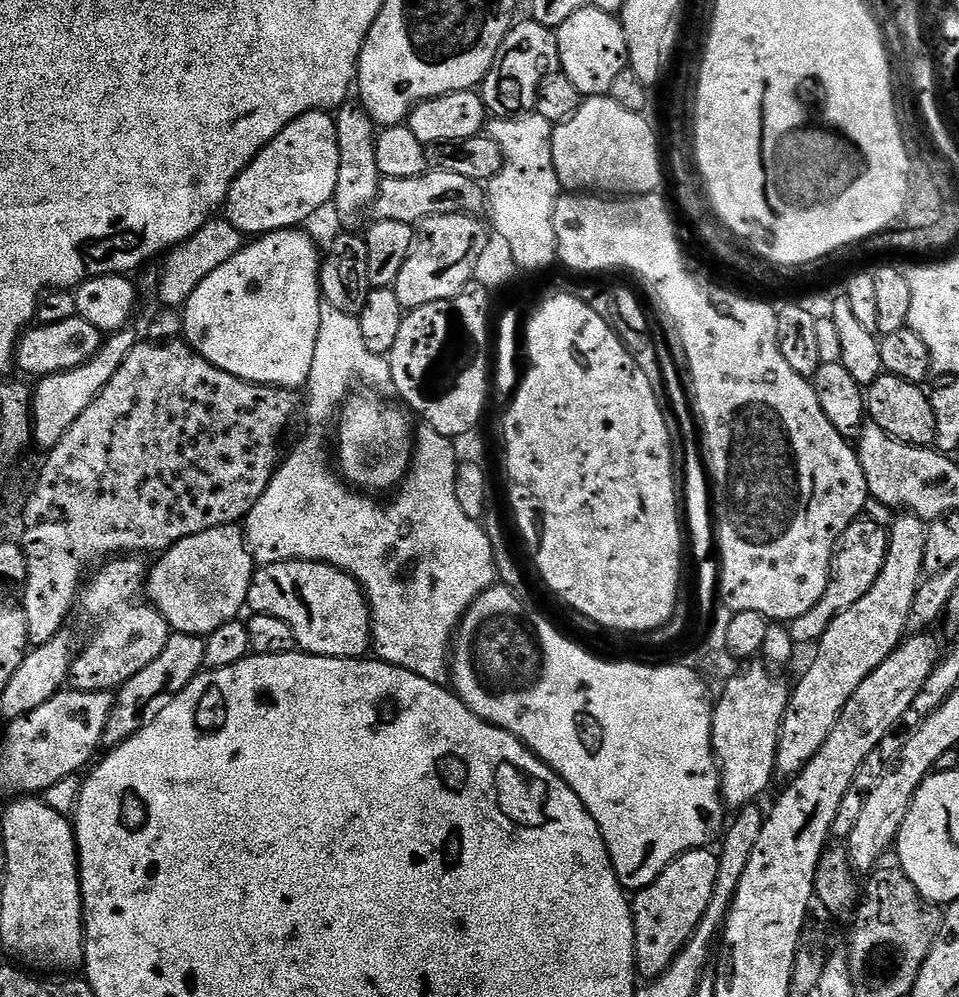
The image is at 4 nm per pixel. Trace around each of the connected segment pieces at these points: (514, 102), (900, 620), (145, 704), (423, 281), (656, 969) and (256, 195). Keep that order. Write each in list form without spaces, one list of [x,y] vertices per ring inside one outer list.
[[[524,18],[521,24],[519,21],[509,28],[478,91],[484,97],[484,107],[493,117],[521,117],[535,109],[538,86],[542,84],[542,78],[558,71],[560,55],[555,31],[534,22],[531,18]]]
[[[904,512],[892,525],[887,525],[888,549],[885,562],[874,584],[862,598],[849,609],[842,610],[830,622],[829,628],[815,645],[816,653],[808,664],[808,669],[800,676],[796,688],[791,689],[786,706],[786,714],[780,723],[780,737],[776,747],[776,771],[784,778],[800,773],[822,750],[822,742],[830,738],[834,722],[842,714],[846,702],[890,658],[890,654],[905,639],[910,606],[914,604],[914,594],[918,590],[924,571],[926,538],[928,530],[925,521],[912,512]]]
[[[172,632],[166,646],[162,646],[162,654],[158,654],[158,658],[150,662],[150,666],[138,670],[134,678],[130,678],[118,689],[112,701],[110,718],[106,722],[104,731],[103,747],[105,749],[111,750],[117,744],[126,742],[131,736],[138,734],[138,730],[154,722],[154,718],[158,718],[158,714],[166,710],[168,701],[177,696],[194,677],[200,675],[206,658],[204,641],[203,636]]]
[[[467,212],[438,214],[415,225],[410,254],[398,270],[394,291],[401,308],[421,308],[430,302],[454,298],[473,283],[474,261],[480,246],[483,223]]]
[[[696,848],[692,852],[683,852],[650,886],[639,889],[631,897],[632,917],[634,918],[634,950],[636,951],[636,970],[645,981],[657,980],[674,962],[674,958],[686,946],[686,942],[694,934],[698,922],[702,922],[702,914],[706,914],[706,906],[710,906],[710,898],[714,894],[714,882],[718,878],[718,856],[708,848]]]
[[[324,110],[302,114],[238,174],[228,191],[226,219],[252,238],[283,228],[300,228],[319,208],[333,203],[339,169],[335,119]]]

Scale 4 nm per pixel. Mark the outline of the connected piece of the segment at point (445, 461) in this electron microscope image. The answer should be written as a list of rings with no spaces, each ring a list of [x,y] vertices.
[[[427,426],[421,427],[414,436],[414,451],[412,454],[412,466],[408,470],[408,475],[404,477],[404,483],[400,485],[396,496],[389,504],[375,504],[373,497],[368,494],[361,494],[353,490],[347,483],[342,482],[341,477],[330,467],[330,460],[324,457],[324,440],[318,433],[312,432],[292,453],[285,455],[281,459],[276,473],[270,478],[262,498],[250,509],[247,516],[242,521],[242,531],[244,541],[248,543],[248,550],[252,553],[253,561],[257,565],[277,564],[287,560],[313,560],[334,566],[346,574],[353,576],[360,584],[360,589],[364,591],[368,598],[368,607],[372,609],[372,643],[371,651],[375,659],[382,660],[386,664],[393,664],[402,670],[410,670],[410,674],[418,674],[418,678],[426,678],[435,684],[444,684],[450,676],[450,645],[456,627],[460,625],[460,619],[464,617],[464,611],[479,598],[486,589],[493,587],[497,583],[494,551],[491,550],[490,535],[484,532],[484,524],[474,518],[466,518],[462,506],[458,506],[458,490],[456,489],[456,448],[451,439],[438,430]]]

